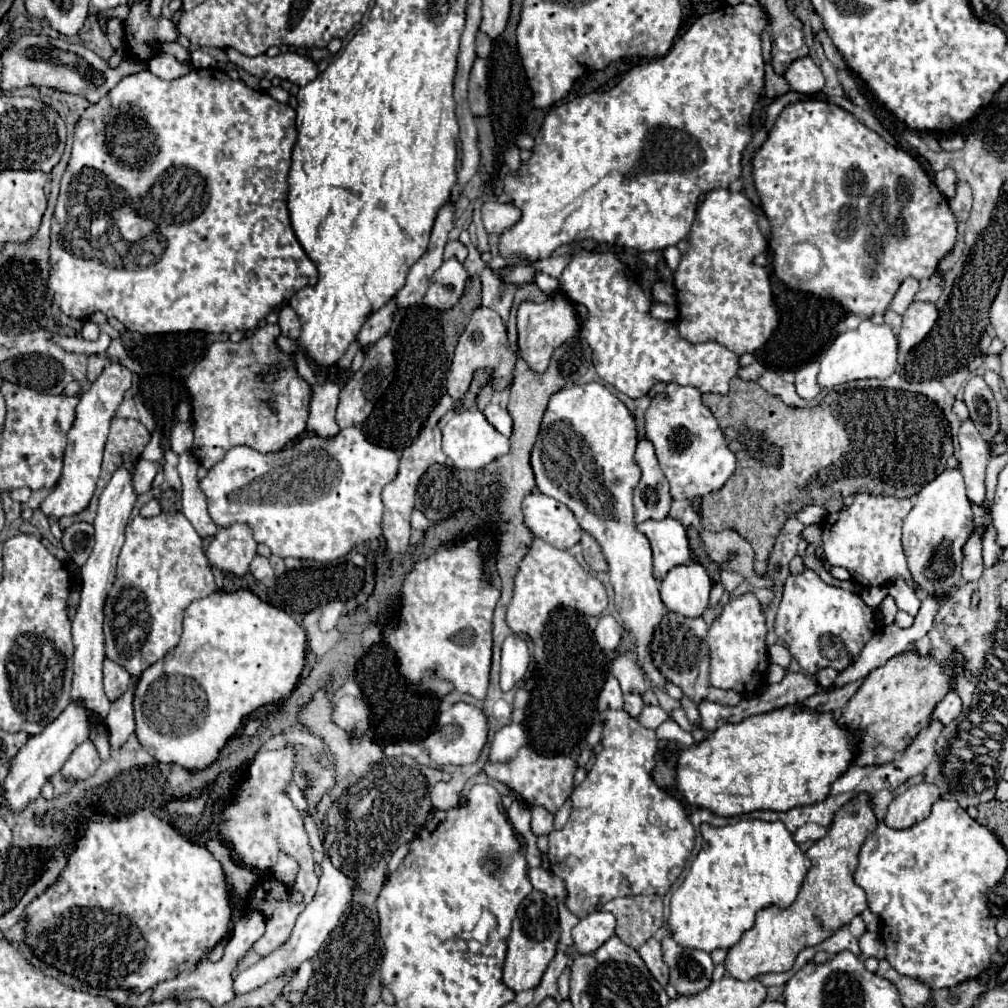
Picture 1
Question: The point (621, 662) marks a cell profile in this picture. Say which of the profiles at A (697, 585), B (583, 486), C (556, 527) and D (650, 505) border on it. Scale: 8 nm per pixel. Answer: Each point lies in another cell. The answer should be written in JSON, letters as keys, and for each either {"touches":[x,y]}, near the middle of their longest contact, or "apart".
{"A":"apart","B":{"touches":[645,677]},"C":"apart","D":"apart"}

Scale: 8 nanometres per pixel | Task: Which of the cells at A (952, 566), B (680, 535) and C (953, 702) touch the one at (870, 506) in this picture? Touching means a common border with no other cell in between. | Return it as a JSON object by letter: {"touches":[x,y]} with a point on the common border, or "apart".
{"A":{"touches":[902,546]},"B":"apart","C":"apart"}

